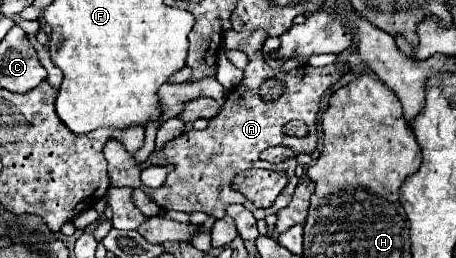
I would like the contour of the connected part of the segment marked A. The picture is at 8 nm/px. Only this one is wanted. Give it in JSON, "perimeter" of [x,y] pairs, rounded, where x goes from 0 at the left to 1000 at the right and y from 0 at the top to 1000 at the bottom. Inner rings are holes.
{"perimeter":[[[504,112],[491,124],[489,186],[533,198],[544,213],[548,240],[544,240],[539,279],[535,279],[539,302],[513,349],[500,357],[500,380],[496,380],[491,411],[482,419],[482,442],[474,442],[474,457],[465,457],[456,473],[456,496],[417,504],[417,512],[386,527],[382,543],[364,550],[355,581],[338,581],[325,605],[325,620],[316,620],[311,636],[303,636],[294,620],[294,597],[272,581],[268,550],[237,543],[228,566],[228,612],[237,620],[241,721],[307,729],[307,721],[316,721],[307,705],[307,659],[316,659],[320,643],[346,636],[346,643],[368,651],[368,682],[364,682],[360,721],[342,729],[342,736],[320,729],[311,744],[320,744],[325,767],[333,767],[360,814],[399,814],[399,822],[443,814],[452,829],[465,829],[469,845],[487,845],[496,829],[496,806],[504,791],[522,783],[522,791],[535,791],[566,853],[618,814],[636,783],[645,729],[654,713],[654,690],[645,682],[649,605],[658,589],[684,589],[693,574],[693,535],[697,535],[693,527],[693,450],[702,426],[702,380],[728,326],[741,318],[746,287],[759,279],[759,256],[750,240],[732,240],[732,248],[719,248],[711,264],[649,256],[645,271],[623,279],[614,240],[605,256],[577,221],[575,171],[579,171],[579,155],[583,155],[583,140],[575,116],[570,124],[566,116],[518,124]],[[588,302],[605,302],[605,310],[623,318],[623,364],[614,364],[614,380],[605,380],[605,388],[570,380],[570,333]],[[636,465],[662,465],[675,488],[675,519],[667,535],[627,527],[618,512],[618,496]],[[605,558],[636,566],[645,581],[645,605],[610,643],[575,628],[570,589],[579,574],[605,566]],[[544,651],[579,651],[579,659],[601,659],[601,667],[623,659],[627,682],[636,690],[636,705],[627,713],[627,729],[614,744],[614,760],[605,767],[605,783],[592,806],[561,806],[539,760],[531,760],[526,744],[518,744],[509,729],[509,698],[518,690],[518,674],[526,674],[531,659],[544,659]]]}

